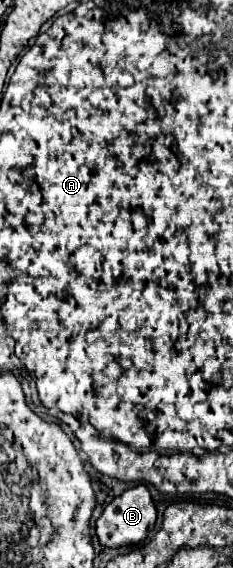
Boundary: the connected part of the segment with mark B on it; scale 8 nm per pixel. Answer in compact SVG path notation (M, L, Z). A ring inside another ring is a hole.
M139 484L135 488L129 488L121 496L117 496L111 504L107 504L103 514L95 522L95 534L103 548L121 548L129 544L139 544L153 530L155 518L157 518L157 512L155 512L151 494L143 484Z

